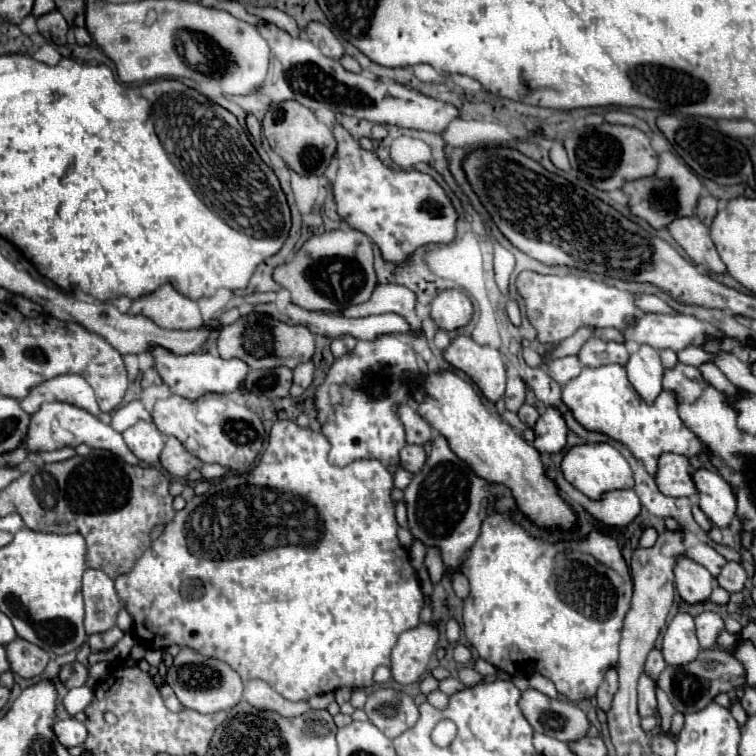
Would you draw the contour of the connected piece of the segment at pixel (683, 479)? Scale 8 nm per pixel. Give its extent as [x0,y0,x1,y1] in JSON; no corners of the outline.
[656,454,696,496]

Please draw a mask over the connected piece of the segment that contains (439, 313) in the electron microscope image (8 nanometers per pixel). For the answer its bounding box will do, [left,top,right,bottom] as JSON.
[432,290,472,330]

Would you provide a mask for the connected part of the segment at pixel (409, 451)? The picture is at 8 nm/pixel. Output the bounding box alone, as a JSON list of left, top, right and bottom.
[400,444,426,474]

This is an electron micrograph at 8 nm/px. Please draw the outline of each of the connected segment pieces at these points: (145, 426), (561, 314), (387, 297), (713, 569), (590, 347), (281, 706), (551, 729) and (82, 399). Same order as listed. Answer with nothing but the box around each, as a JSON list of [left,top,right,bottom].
[[122,420,164,464],[516,270,646,344],[342,284,422,334],[686,542,726,580],[578,338,630,366],[244,680,310,716],[520,688,590,742],[20,374,102,418]]

